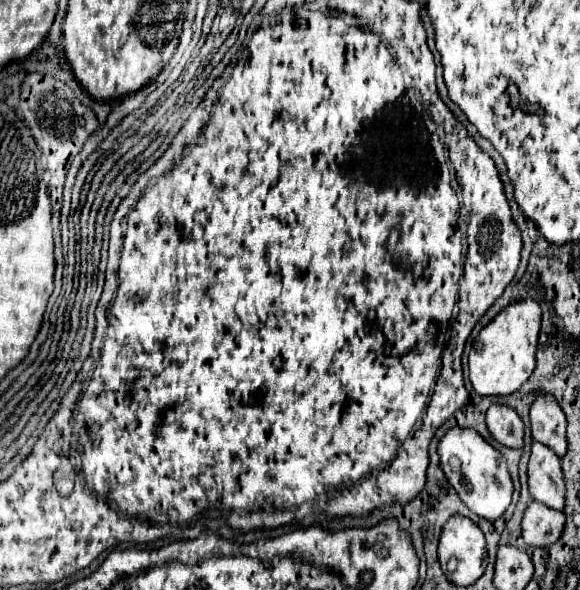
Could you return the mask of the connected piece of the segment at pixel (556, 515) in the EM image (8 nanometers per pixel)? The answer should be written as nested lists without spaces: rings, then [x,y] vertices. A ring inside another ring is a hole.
[[[530,502],[522,518],[522,538],[528,546],[550,546],[560,538],[564,520],[560,510],[548,510],[540,502]]]

